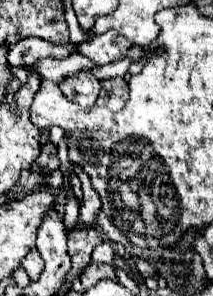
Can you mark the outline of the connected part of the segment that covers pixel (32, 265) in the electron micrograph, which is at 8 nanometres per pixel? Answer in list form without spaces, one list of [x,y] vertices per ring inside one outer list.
[[[34,248],[34,252],[30,250],[30,254],[28,254],[28,258],[24,260],[24,270],[28,272],[28,276],[30,276],[30,280],[36,280],[38,276],[40,276],[40,272],[42,272],[42,268],[44,268],[44,264],[42,264],[42,258],[40,258],[40,254],[38,254],[38,250]]]

